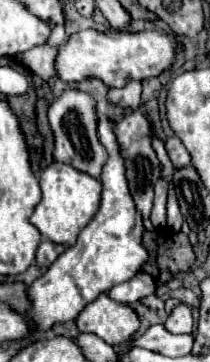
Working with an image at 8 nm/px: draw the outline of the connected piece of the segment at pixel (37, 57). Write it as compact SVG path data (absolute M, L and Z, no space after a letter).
M58 25L52 29L48 41L44 45L32 47L30 51L24 51L16 55L24 67L28 67L32 73L40 75L44 81L50 81L54 75L54 61L56 61L56 47L64 41L64 25Z

